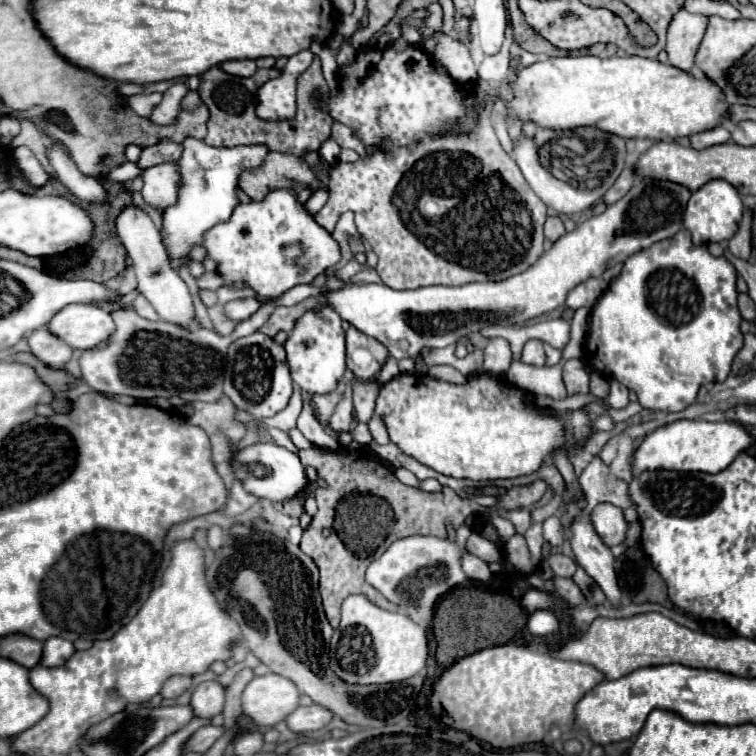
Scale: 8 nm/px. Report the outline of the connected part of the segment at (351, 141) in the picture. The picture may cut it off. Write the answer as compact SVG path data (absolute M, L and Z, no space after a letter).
M334 123L334 127L332 127L332 139L336 139L336 143L338 143L340 147L356 149L356 153L358 153L358 155L366 157L366 149L364 149L364 145L358 141L358 137L356 137L348 127Z

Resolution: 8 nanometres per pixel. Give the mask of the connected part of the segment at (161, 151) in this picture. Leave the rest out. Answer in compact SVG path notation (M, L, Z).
M158 143L158 145L152 145L152 147L144 147L142 149L142 155L138 159L138 167L140 169L146 169L146 167L152 167L152 165L158 165L158 163L164 163L164 161L176 161L180 157L180 147L172 145L172 143Z

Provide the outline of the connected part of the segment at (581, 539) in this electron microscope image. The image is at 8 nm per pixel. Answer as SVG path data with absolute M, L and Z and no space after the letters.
M576 517L572 531L574 531L574 537L570 539L570 543L572 543L572 551L576 555L578 565L582 565L584 571L600 585L600 589L604 591L608 601L614 607L618 607L622 591L616 581L614 557L612 557L610 549L602 543L602 539L598 537L598 533L594 531L590 521Z

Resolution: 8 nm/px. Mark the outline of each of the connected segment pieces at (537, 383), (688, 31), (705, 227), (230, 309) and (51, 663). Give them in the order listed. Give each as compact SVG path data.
M512 361L510 383L518 389L526 389L534 395L546 395L550 399L566 399L566 387L562 381L562 367L534 367L522 361Z
M678 11L668 27L666 53L670 65L690 73L694 67L694 57L702 43L706 31L706 17L692 15L688 11Z
M716 179L716 181L702 185L698 191L692 193L688 207L684 211L682 227L686 231L690 231L694 245L706 245L706 243L714 243L714 241L722 243L722 241L728 241L736 233L740 219L742 219L740 193L730 183Z
M250 297L250 299L234 299L224 305L224 315L232 321L246 321L250 315L254 315L260 309L260 301Z
M50 637L44 641L44 653L42 653L42 667L60 667L74 655L74 645L68 639L62 637Z

